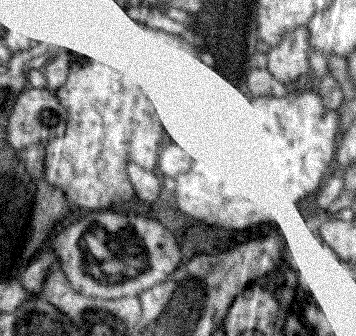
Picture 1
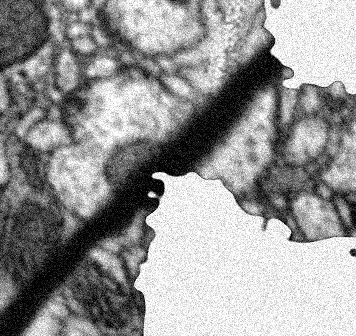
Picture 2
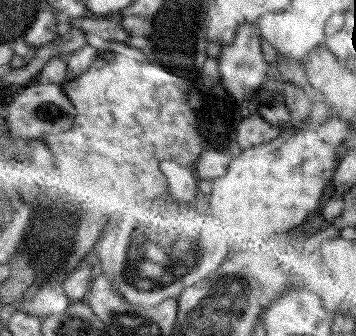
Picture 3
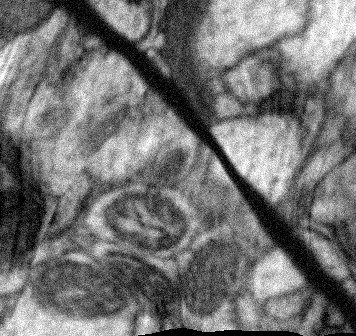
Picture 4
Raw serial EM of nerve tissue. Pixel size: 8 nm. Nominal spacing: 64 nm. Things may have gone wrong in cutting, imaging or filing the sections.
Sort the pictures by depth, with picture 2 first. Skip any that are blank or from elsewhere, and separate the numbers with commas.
2, 4, 3, 1

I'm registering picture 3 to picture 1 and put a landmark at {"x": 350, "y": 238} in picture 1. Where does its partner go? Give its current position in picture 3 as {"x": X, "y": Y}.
{"x": 352, "y": 258}

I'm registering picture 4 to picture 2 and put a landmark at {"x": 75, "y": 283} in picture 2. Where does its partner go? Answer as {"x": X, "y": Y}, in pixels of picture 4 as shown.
{"x": 140, "y": 286}

